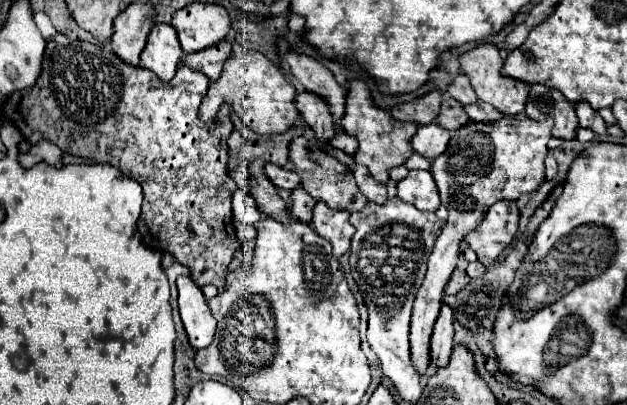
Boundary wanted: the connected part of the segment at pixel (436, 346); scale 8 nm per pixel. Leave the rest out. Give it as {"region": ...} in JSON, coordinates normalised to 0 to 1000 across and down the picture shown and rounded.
{"region":[[[707,753],[687,822],[687,847],[684,847],[687,891],[678,931],[691,931],[700,906],[710,906],[716,896],[719,867],[722,867],[722,768],[713,753]]]}

